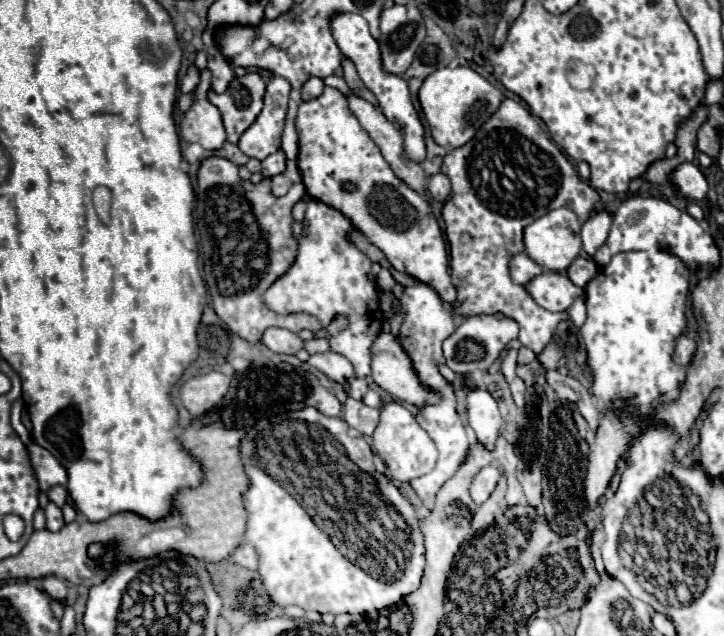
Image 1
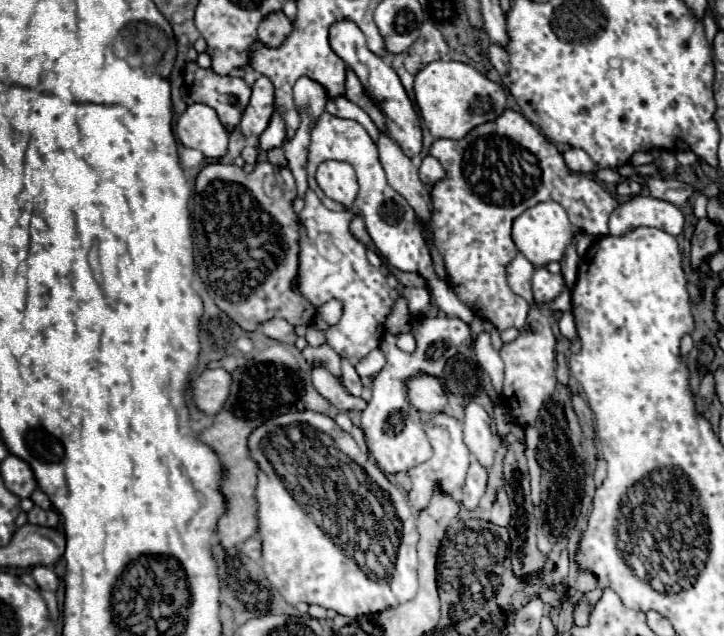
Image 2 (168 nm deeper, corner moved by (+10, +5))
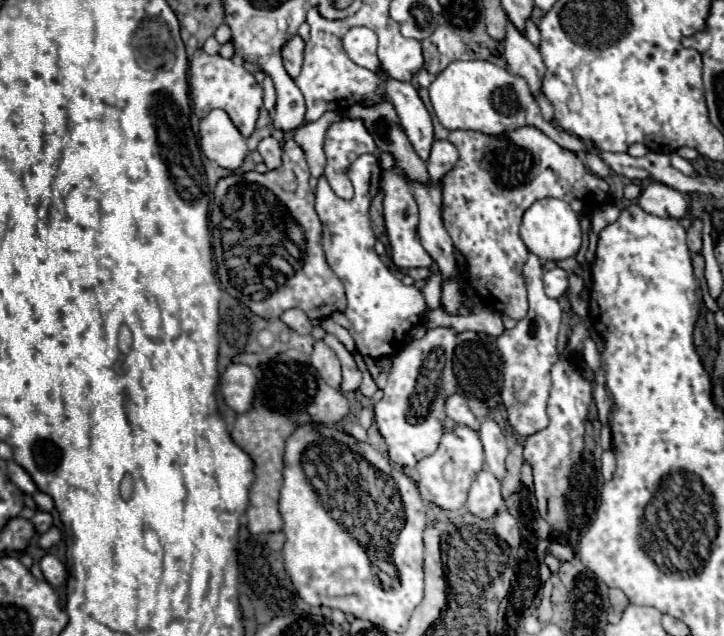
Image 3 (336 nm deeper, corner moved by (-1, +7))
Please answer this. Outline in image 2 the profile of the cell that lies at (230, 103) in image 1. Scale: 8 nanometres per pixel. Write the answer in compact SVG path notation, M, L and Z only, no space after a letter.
M187 63L185 69L195 79L191 85L191 99L195 103L213 107L223 127L227 131L233 131L239 125L241 115L249 103L251 87L241 77L221 77L211 69L201 69L197 63Z

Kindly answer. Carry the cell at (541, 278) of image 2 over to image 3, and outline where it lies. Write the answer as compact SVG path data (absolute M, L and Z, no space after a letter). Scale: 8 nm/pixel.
M554 267L550 271L544 273L544 289L546 289L546 295L552 297L552 299L558 299L560 295L566 293L568 289L568 275L564 269L560 267Z

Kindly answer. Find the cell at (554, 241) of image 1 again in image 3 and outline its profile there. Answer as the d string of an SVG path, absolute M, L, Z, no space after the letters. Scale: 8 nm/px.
M540 199L526 209L520 225L520 237L526 243L528 251L536 253L540 259L560 261L566 257L574 257L578 253L582 243L582 229L580 229L578 215L572 211L572 207L566 201Z

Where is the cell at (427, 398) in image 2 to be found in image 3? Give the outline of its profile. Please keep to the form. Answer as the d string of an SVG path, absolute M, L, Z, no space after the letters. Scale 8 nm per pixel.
M452 395L452 399L446 401L446 413L452 421L456 421L460 425L468 425L474 431L480 429L480 421L474 417L474 413L468 409L464 397L460 397L460 395Z

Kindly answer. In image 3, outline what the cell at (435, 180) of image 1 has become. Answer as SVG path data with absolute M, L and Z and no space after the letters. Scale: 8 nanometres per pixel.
M446 139L434 141L432 153L428 159L428 173L430 173L432 181L438 183L454 167L456 161L458 161L458 153L450 141L446 141Z

